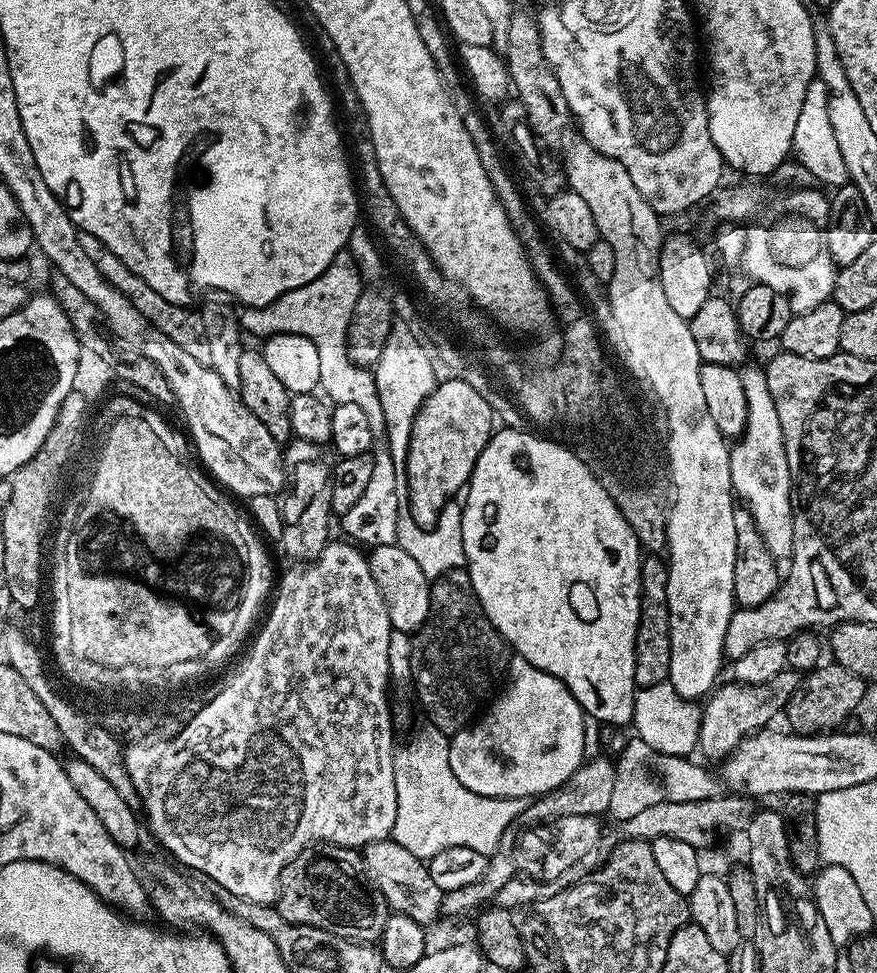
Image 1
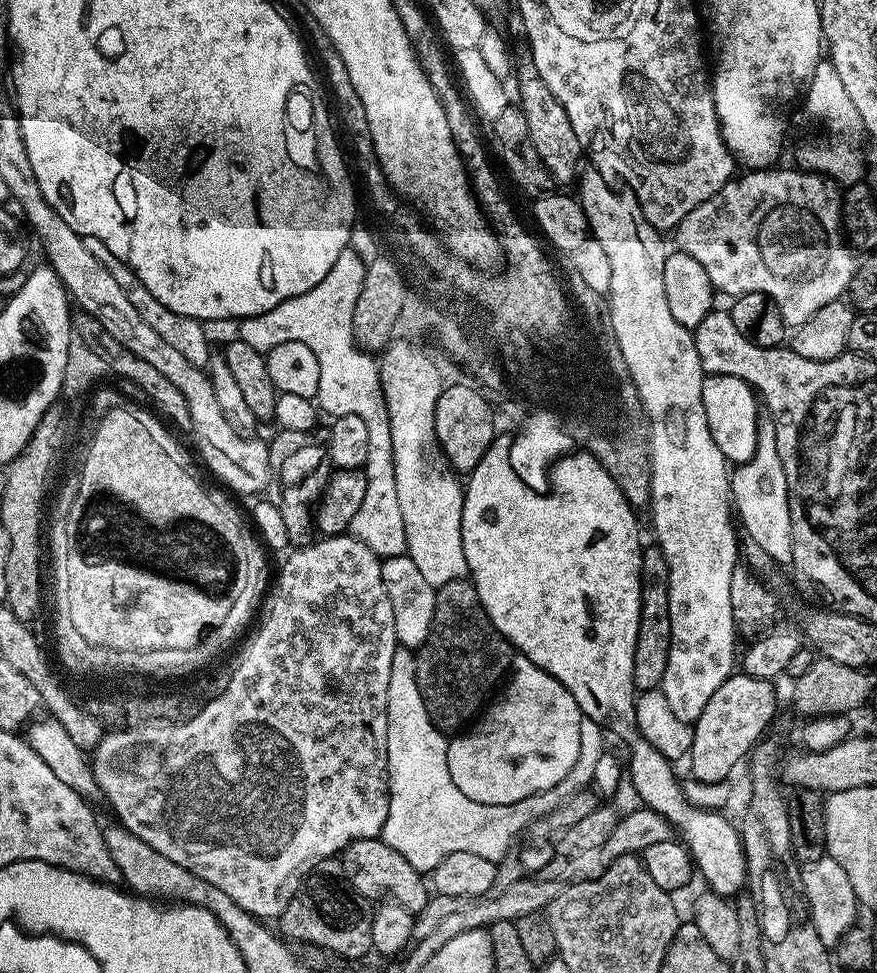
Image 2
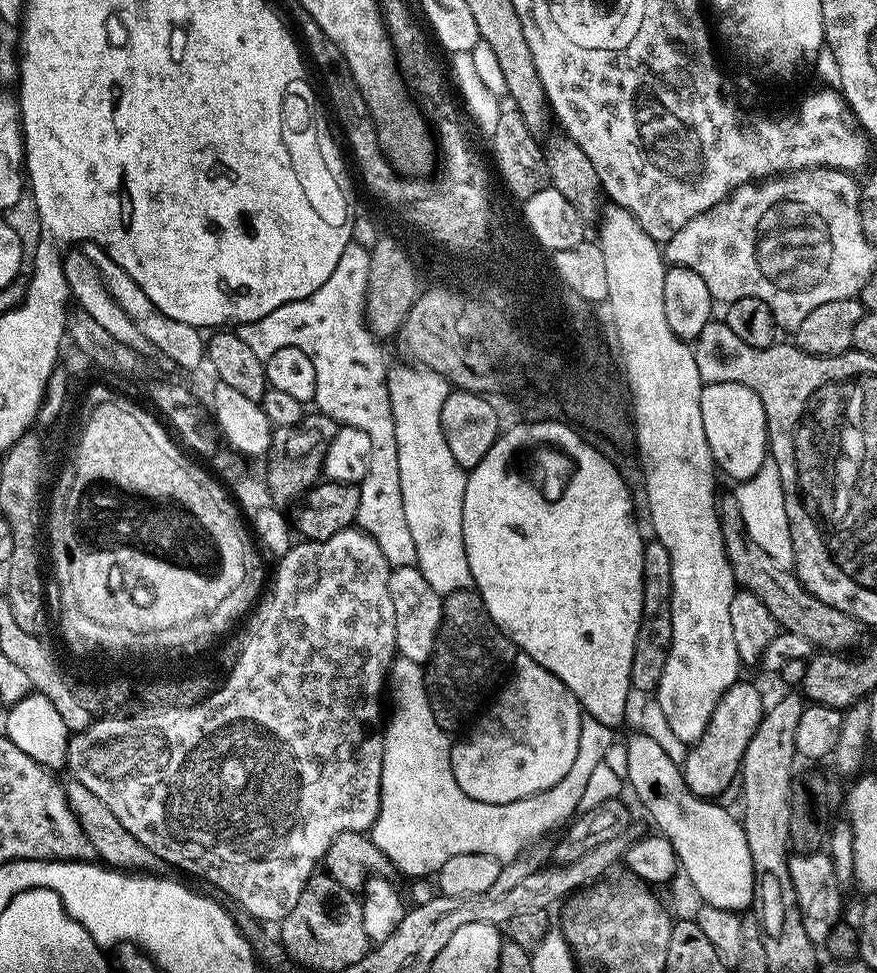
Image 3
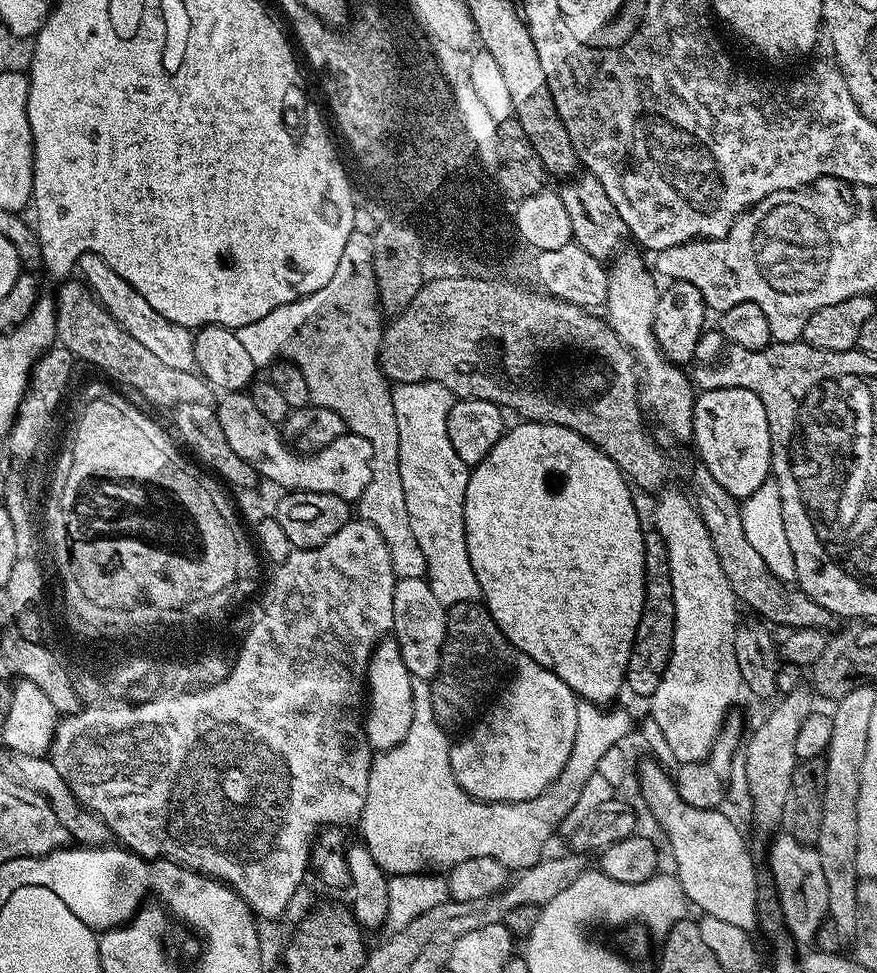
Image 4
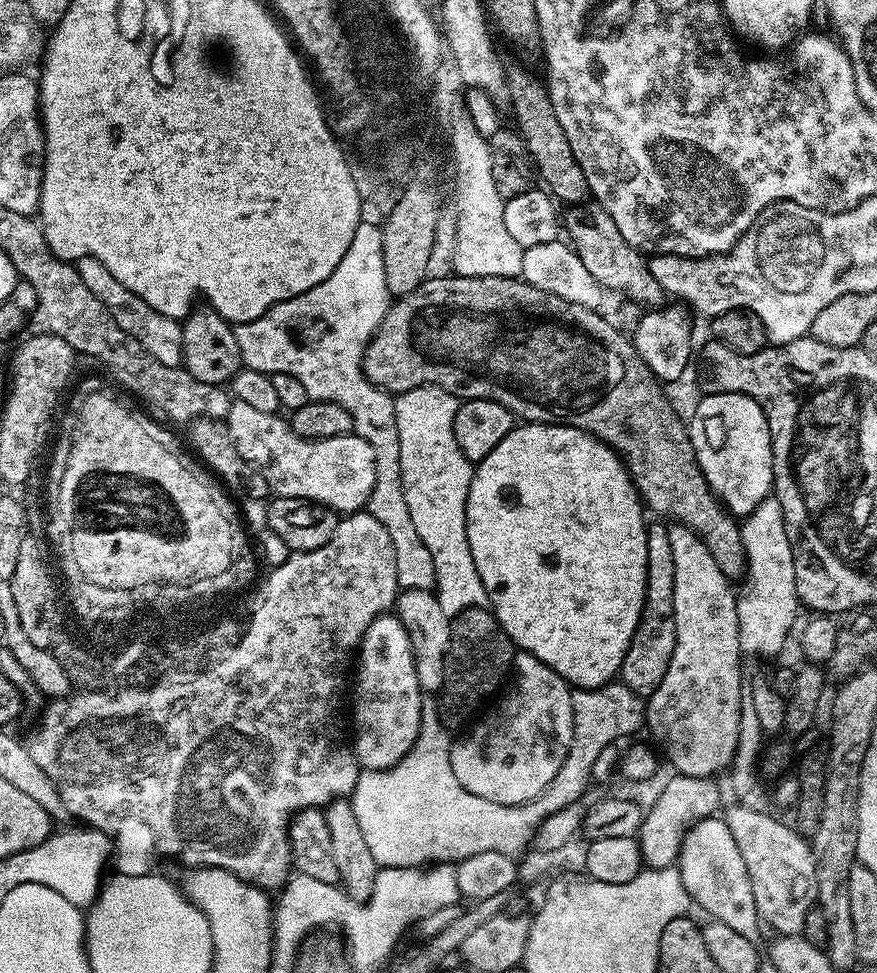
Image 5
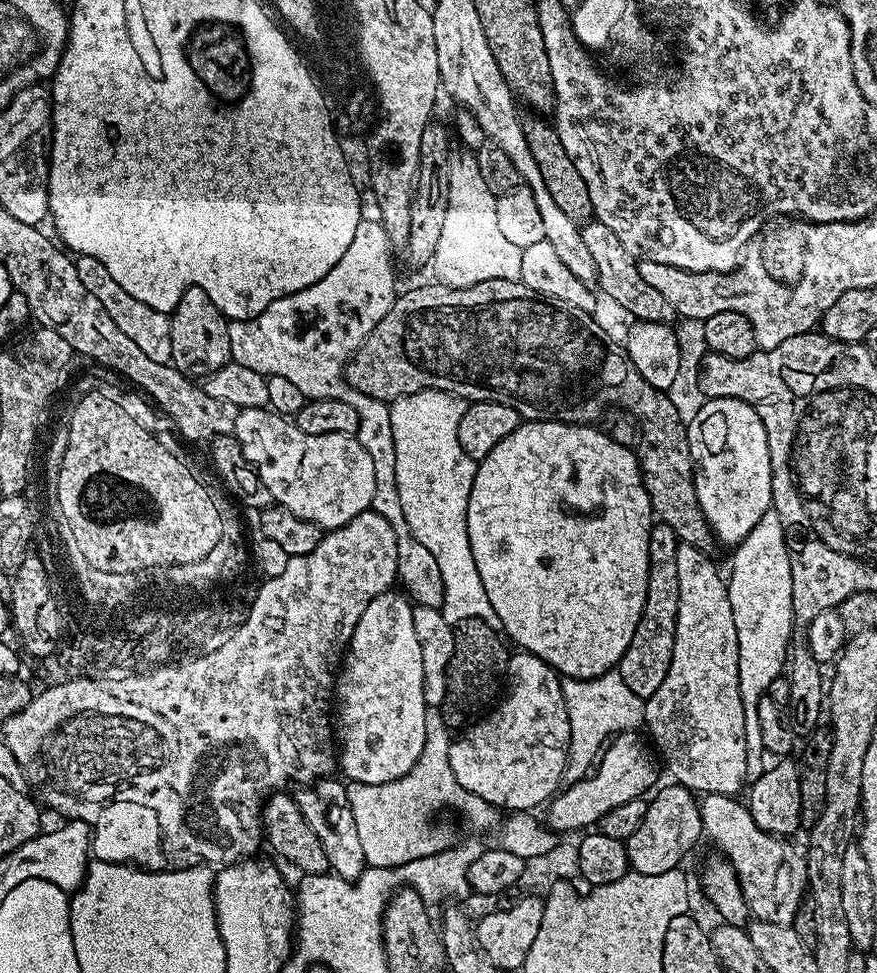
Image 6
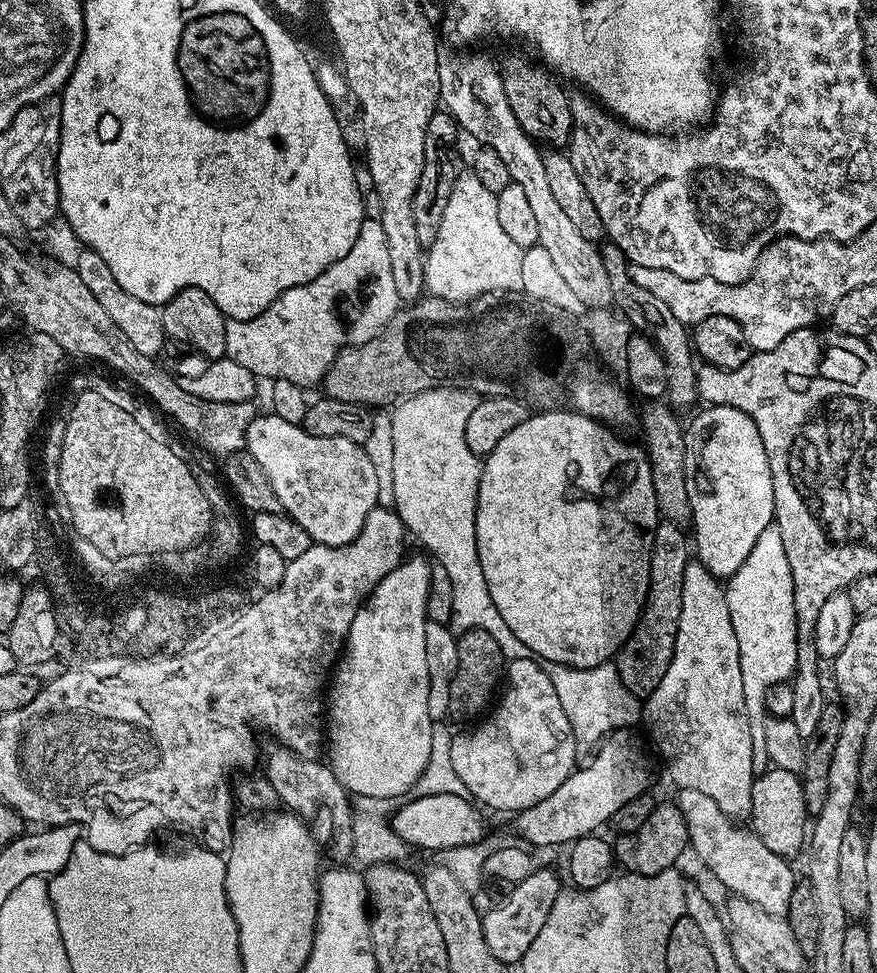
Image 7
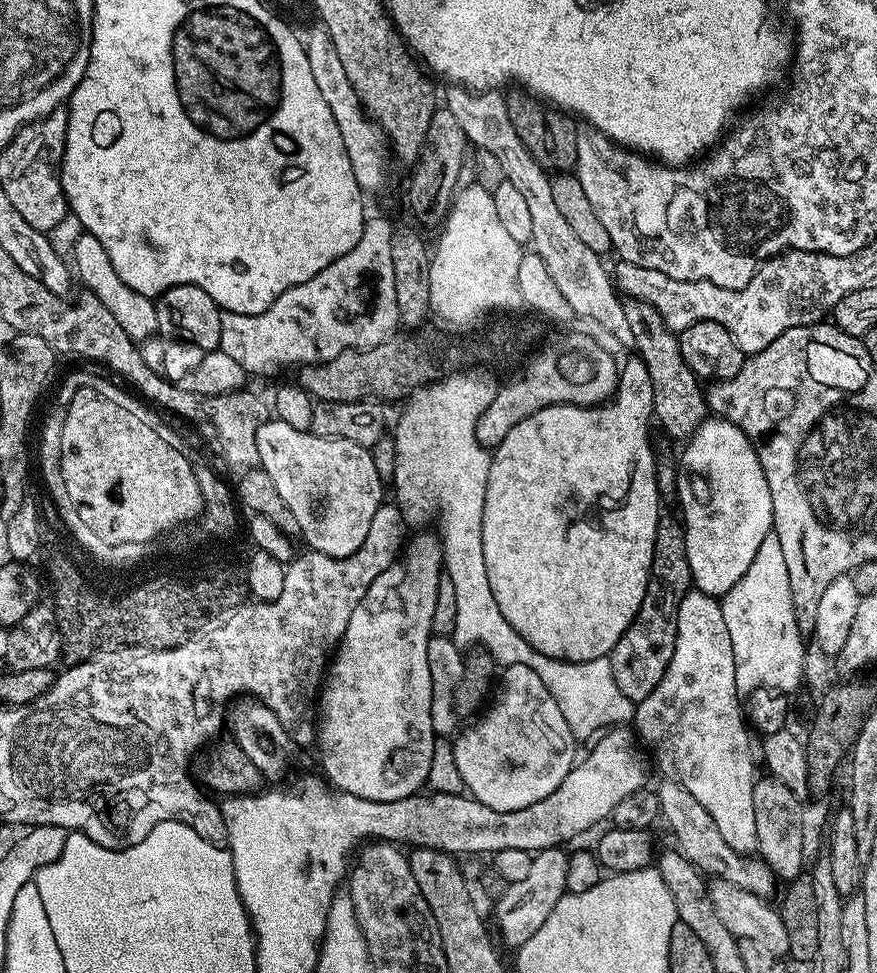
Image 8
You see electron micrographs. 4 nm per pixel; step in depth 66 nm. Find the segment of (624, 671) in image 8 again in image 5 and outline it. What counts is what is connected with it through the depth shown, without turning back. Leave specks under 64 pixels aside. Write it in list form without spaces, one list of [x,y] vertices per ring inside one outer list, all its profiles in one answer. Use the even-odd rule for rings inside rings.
[[[664,522],[648,524],[646,534],[646,590],[644,605],[638,626],[634,630],[634,638],[626,650],[626,658],[622,658],[622,666],[618,677],[619,683],[625,684],[634,694],[642,698],[650,697],[658,686],[662,686],[662,678],[666,678],[666,670],[670,666],[670,658],[676,645],[676,623],[674,622],[674,550],[670,547],[669,525]]]

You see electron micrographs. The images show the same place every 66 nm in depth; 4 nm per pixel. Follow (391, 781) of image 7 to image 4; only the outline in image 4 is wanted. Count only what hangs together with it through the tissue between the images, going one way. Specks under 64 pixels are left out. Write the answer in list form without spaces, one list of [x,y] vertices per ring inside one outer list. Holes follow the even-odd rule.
[[[385,638],[376,645],[368,663],[366,681],[366,711],[364,714],[364,736],[373,750],[398,746],[410,730],[410,718],[414,716],[412,701],[412,675],[402,662],[402,650],[394,638]]]

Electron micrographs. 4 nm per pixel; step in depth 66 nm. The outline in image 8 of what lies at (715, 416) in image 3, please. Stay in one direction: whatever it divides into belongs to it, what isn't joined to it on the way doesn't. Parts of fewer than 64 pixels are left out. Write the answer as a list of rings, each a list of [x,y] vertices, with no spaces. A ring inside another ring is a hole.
[[[705,418],[698,426],[693,436],[689,436],[683,445],[684,453],[678,456],[676,470],[675,499],[680,499],[680,508],[684,511],[682,523],[686,534],[686,558],[690,558],[690,574],[695,589],[704,592],[707,596],[722,598],[742,579],[742,574],[750,570],[750,562],[754,562],[754,554],[758,554],[758,546],[762,546],[762,538],[766,538],[772,532],[772,503],[770,502],[770,486],[766,486],[766,474],[762,470],[762,462],[756,453],[756,445],[734,422],[723,418]]]

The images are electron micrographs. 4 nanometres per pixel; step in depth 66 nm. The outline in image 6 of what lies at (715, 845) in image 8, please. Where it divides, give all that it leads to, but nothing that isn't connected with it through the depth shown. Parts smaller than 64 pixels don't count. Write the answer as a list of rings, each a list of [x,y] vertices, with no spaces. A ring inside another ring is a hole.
[[[704,794],[699,797],[703,835],[721,848],[723,859],[736,871],[748,911],[762,922],[791,925],[798,914],[800,903],[808,892],[808,861],[787,839],[760,829],[751,817],[747,803],[722,794]]]

